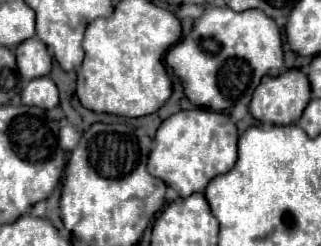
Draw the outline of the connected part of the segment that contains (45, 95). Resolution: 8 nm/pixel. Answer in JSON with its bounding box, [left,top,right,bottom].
[22,76,58,110]

